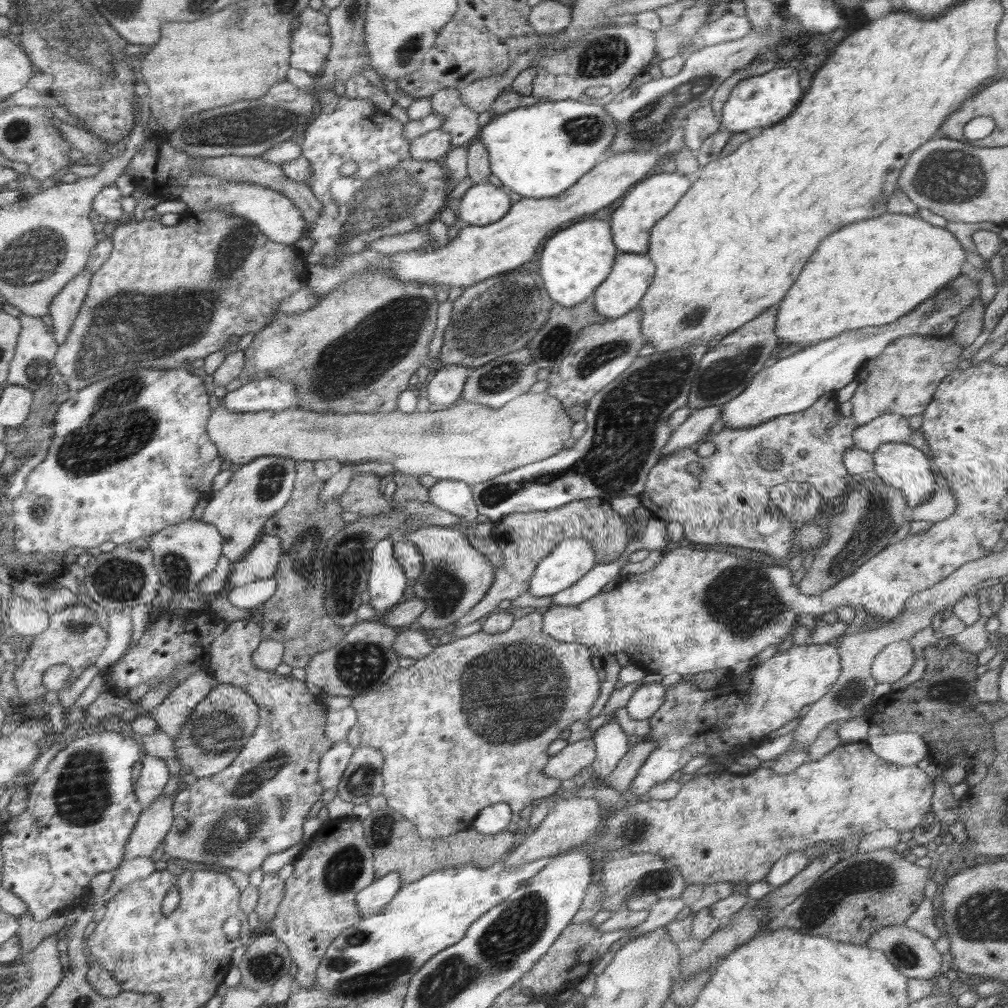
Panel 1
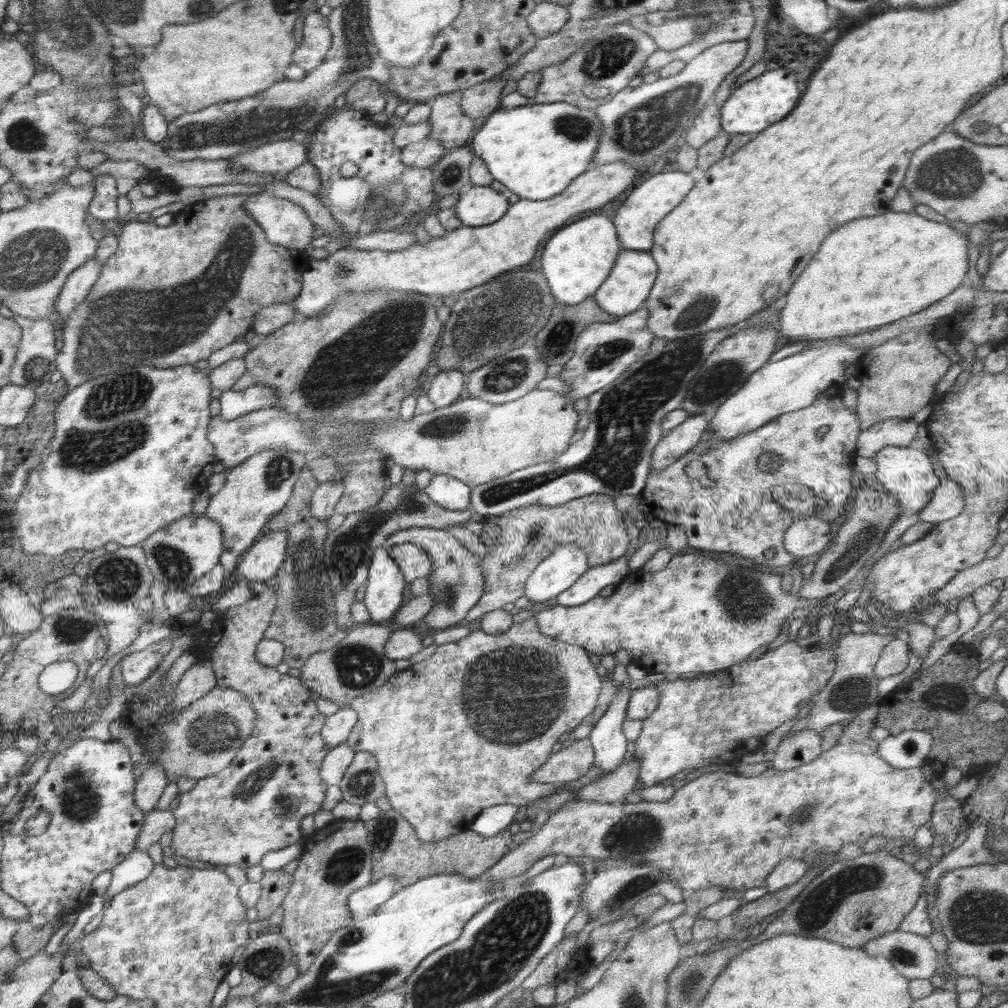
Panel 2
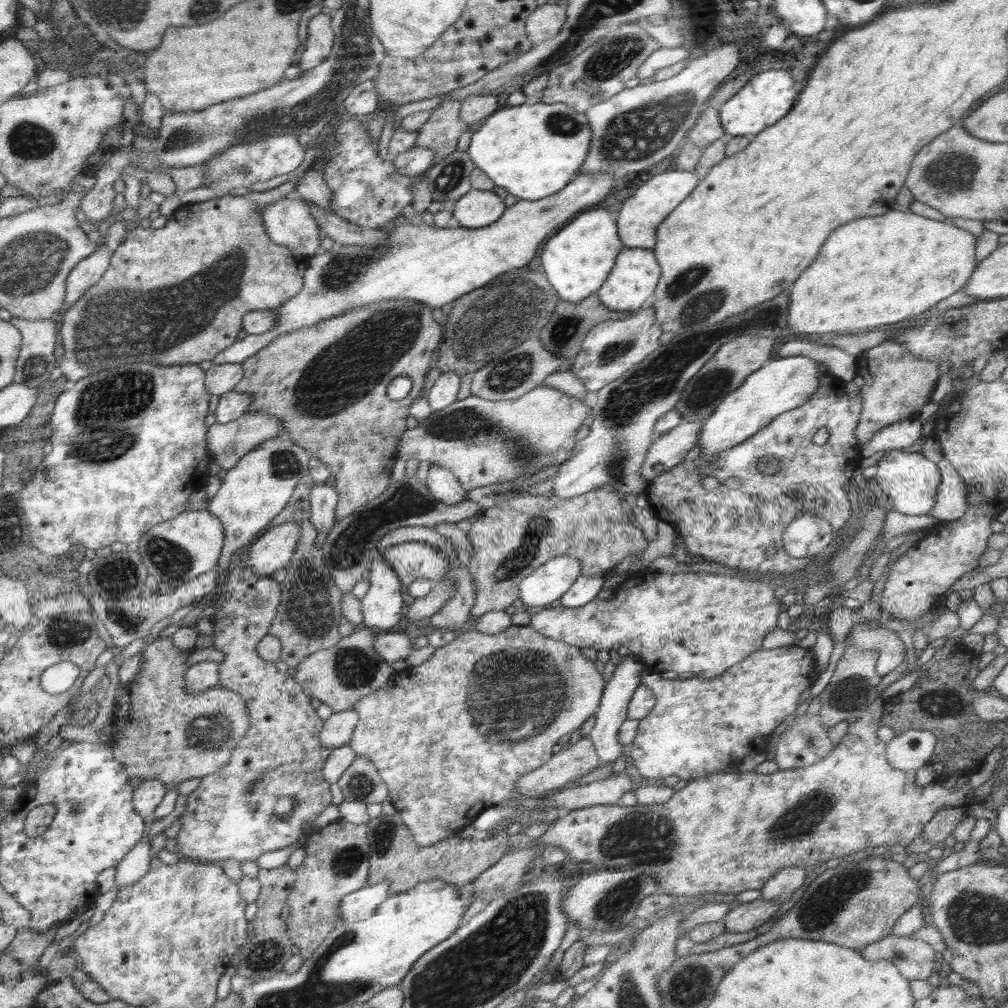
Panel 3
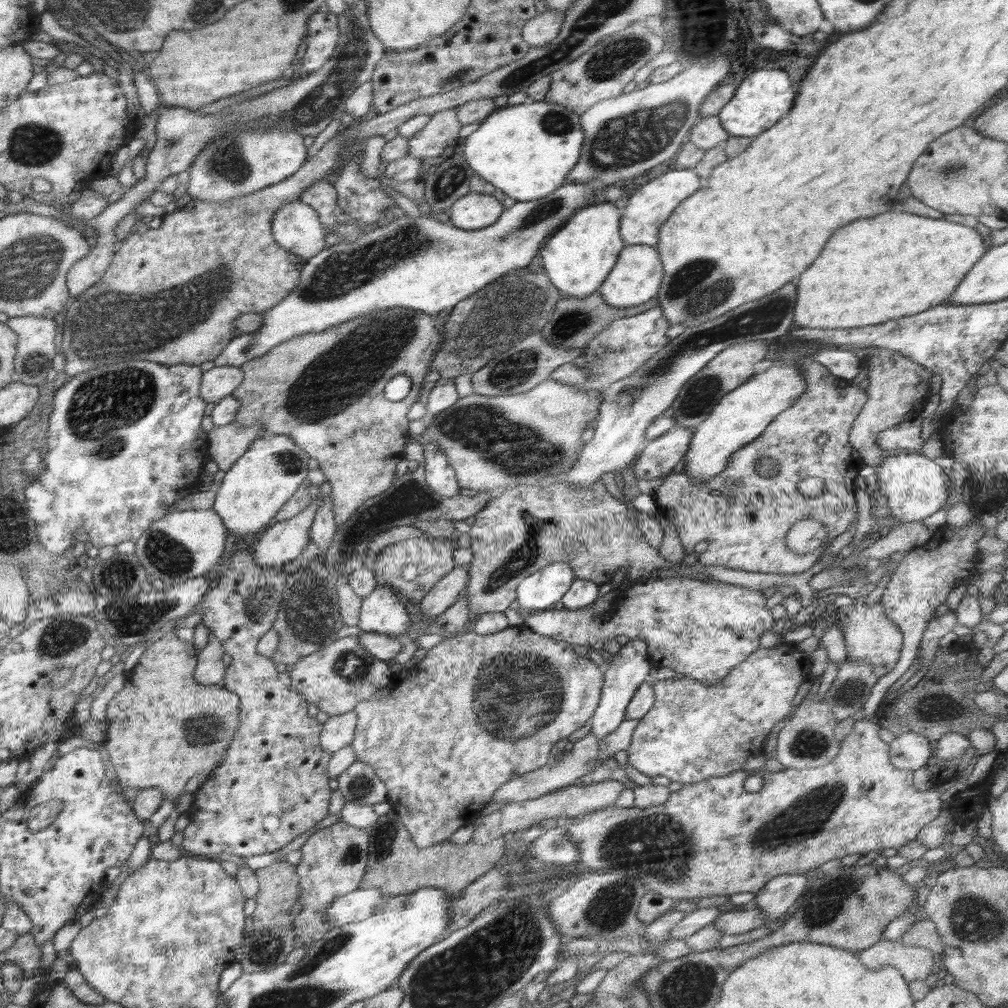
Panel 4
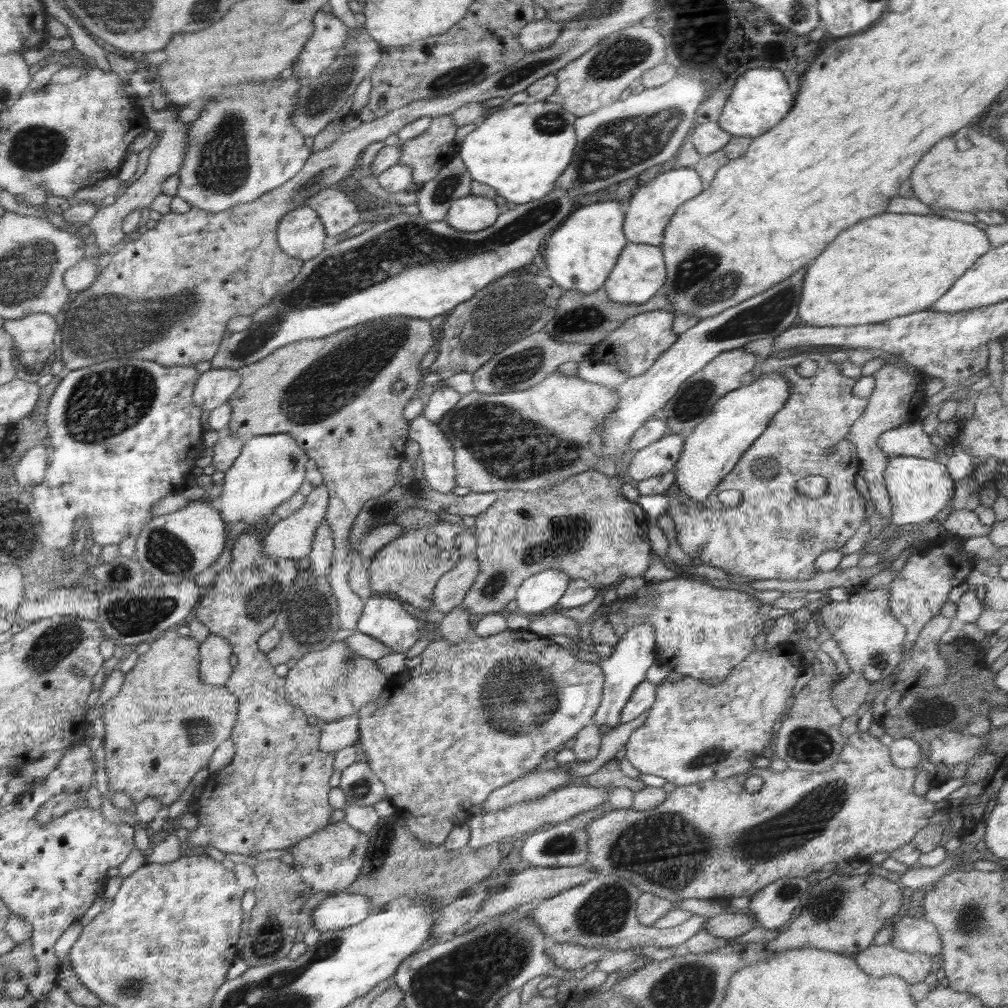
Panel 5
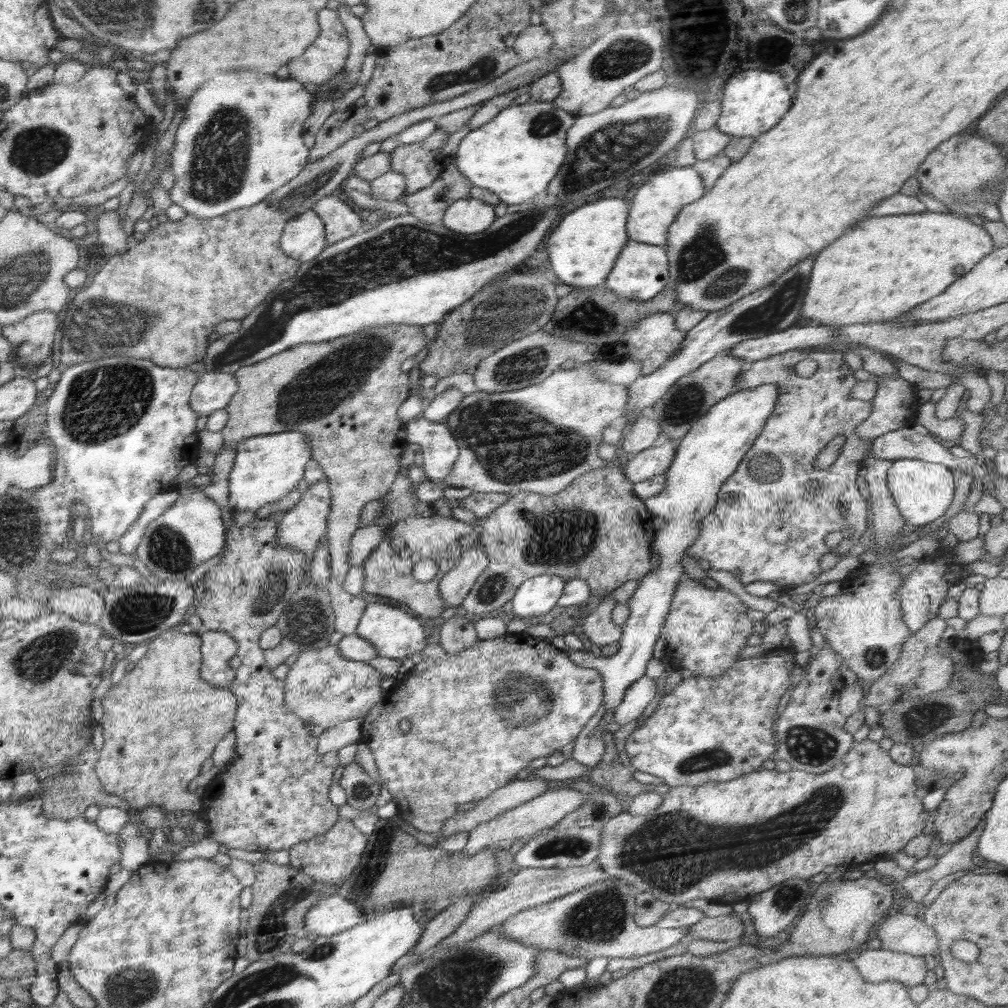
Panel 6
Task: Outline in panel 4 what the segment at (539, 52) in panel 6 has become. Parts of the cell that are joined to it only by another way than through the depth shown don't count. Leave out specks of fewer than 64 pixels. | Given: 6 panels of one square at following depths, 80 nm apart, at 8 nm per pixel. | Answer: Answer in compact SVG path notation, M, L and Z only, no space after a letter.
M547 10L544 13L537 13L522 27L522 38L530 47L541 47L556 38L560 32L565 19L564 12Z

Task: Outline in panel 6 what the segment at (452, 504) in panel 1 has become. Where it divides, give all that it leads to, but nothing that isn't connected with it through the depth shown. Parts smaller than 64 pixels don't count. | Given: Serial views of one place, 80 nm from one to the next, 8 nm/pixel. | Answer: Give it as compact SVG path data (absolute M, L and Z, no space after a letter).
M420 418L412 420L406 428L410 444L421 446L421 466L428 480L440 484L450 474L459 453L458 443L453 439L448 425Z

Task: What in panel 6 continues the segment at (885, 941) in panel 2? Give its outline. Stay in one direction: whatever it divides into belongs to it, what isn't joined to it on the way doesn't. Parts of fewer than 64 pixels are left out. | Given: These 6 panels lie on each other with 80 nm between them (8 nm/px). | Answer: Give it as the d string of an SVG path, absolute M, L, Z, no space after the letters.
M863 948L853 963L866 982L896 980L908 988L922 984L928 972L924 956L913 956L882 948Z

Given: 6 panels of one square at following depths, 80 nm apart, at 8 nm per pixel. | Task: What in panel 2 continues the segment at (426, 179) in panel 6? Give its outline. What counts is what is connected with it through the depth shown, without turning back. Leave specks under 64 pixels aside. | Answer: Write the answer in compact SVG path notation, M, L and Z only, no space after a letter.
M454 91L429 101L430 139L440 141L447 152L467 146L477 132L474 118L462 112L461 95L461 91Z

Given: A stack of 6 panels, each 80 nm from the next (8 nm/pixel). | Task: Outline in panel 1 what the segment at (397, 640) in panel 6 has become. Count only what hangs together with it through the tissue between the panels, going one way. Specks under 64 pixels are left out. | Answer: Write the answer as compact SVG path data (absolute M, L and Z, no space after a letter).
M395 535L386 537L375 544L371 554L371 569L367 580L370 605L378 610L378 615L392 609L404 594L408 584L402 566L393 555L392 544L397 540Z

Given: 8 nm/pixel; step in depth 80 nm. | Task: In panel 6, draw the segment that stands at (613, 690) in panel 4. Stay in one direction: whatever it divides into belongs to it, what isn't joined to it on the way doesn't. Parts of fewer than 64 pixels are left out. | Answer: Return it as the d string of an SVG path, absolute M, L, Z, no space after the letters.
M773 383L729 394L711 406L680 439L674 460L663 474L666 486L662 492L643 501L650 515L664 518L665 523L655 530L653 538L652 552L658 554L658 566L639 580L639 585L627 602L630 616L617 644L620 649L613 656L595 658L590 651L567 650L560 642L556 642L556 647L568 654L574 665L595 668L602 675L605 711L615 710L624 698L626 688L645 675L646 665L653 658L666 614L670 613L674 591L680 576L685 572L681 560L687 548L698 538L699 520L714 510L720 487L731 478L758 433L762 432L765 422L774 412L777 396L778 387Z

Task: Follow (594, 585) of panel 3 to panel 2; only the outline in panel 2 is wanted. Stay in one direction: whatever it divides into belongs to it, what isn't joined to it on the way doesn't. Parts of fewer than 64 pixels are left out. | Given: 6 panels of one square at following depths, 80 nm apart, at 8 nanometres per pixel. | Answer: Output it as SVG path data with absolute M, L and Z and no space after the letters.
M625 555L610 564L589 568L568 590L556 596L557 604L564 607L584 604L598 596L605 586L617 585L629 572Z

